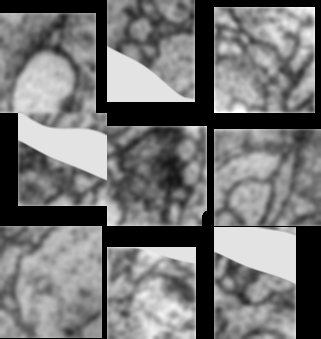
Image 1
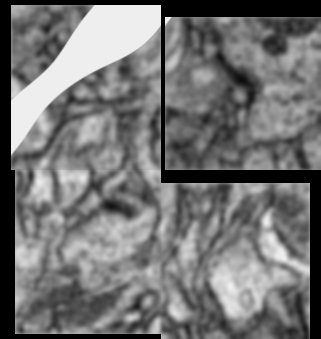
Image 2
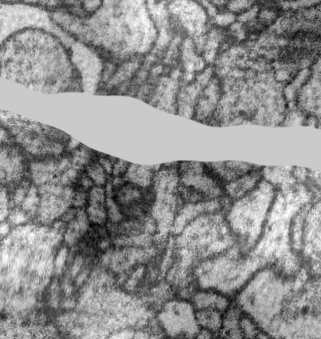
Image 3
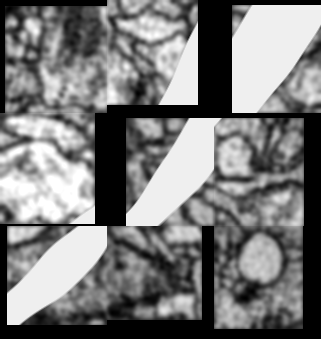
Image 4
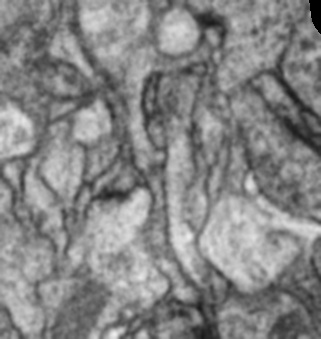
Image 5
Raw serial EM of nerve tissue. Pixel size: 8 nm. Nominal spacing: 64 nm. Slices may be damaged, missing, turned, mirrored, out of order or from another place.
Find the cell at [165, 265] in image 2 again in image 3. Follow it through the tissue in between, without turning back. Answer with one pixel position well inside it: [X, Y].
[190, 62]

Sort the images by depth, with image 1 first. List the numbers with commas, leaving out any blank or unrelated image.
1, 4, 5, 2, 3

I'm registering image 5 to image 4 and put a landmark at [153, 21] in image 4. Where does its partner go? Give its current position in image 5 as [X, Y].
[41, 210]

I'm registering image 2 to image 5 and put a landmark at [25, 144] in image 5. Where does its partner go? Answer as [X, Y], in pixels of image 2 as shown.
[38, 142]

